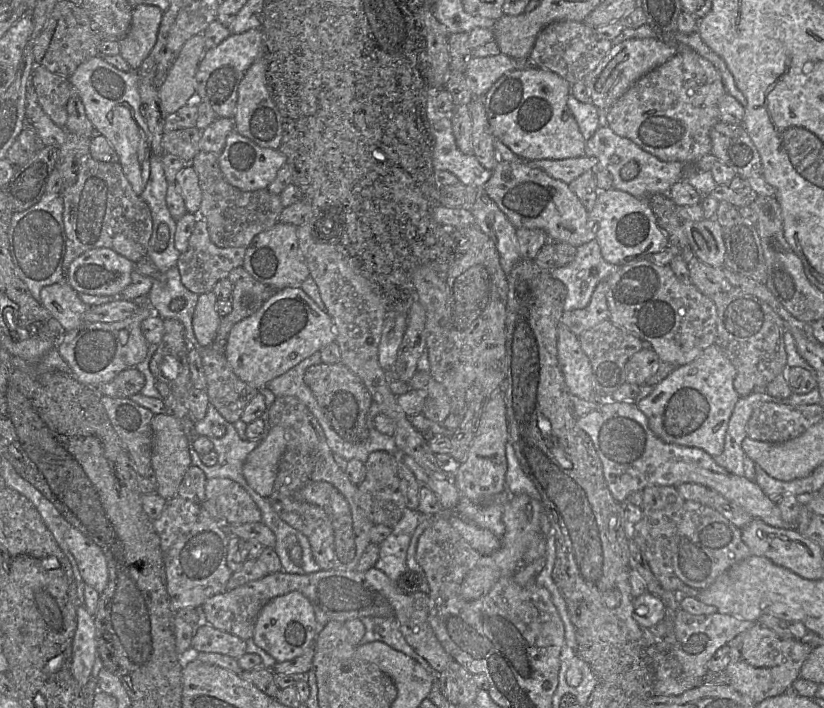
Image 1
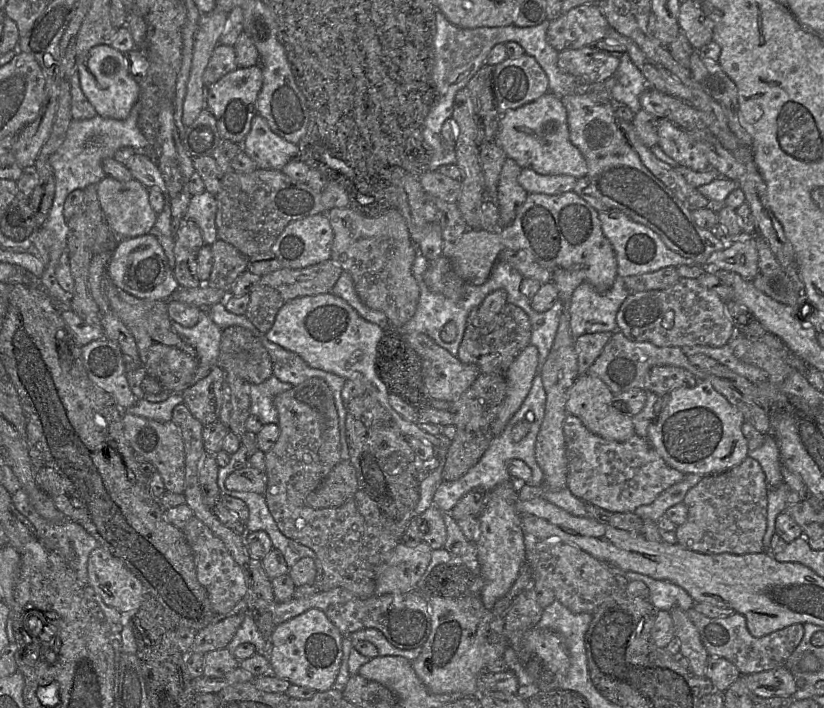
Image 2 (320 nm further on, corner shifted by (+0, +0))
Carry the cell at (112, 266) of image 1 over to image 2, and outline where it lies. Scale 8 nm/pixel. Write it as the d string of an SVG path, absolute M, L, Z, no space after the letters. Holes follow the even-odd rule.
M154 233L120 240L109 260L107 275L117 287L140 299L168 301L180 287Z

